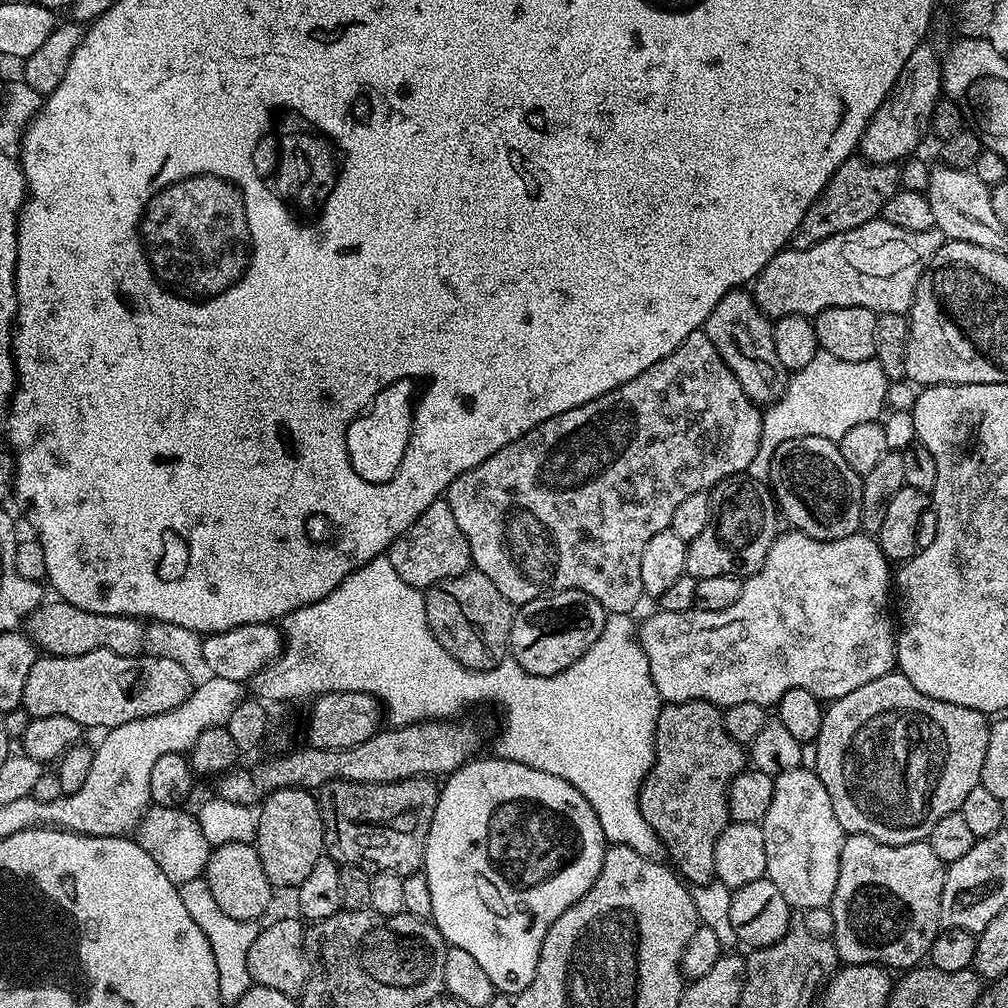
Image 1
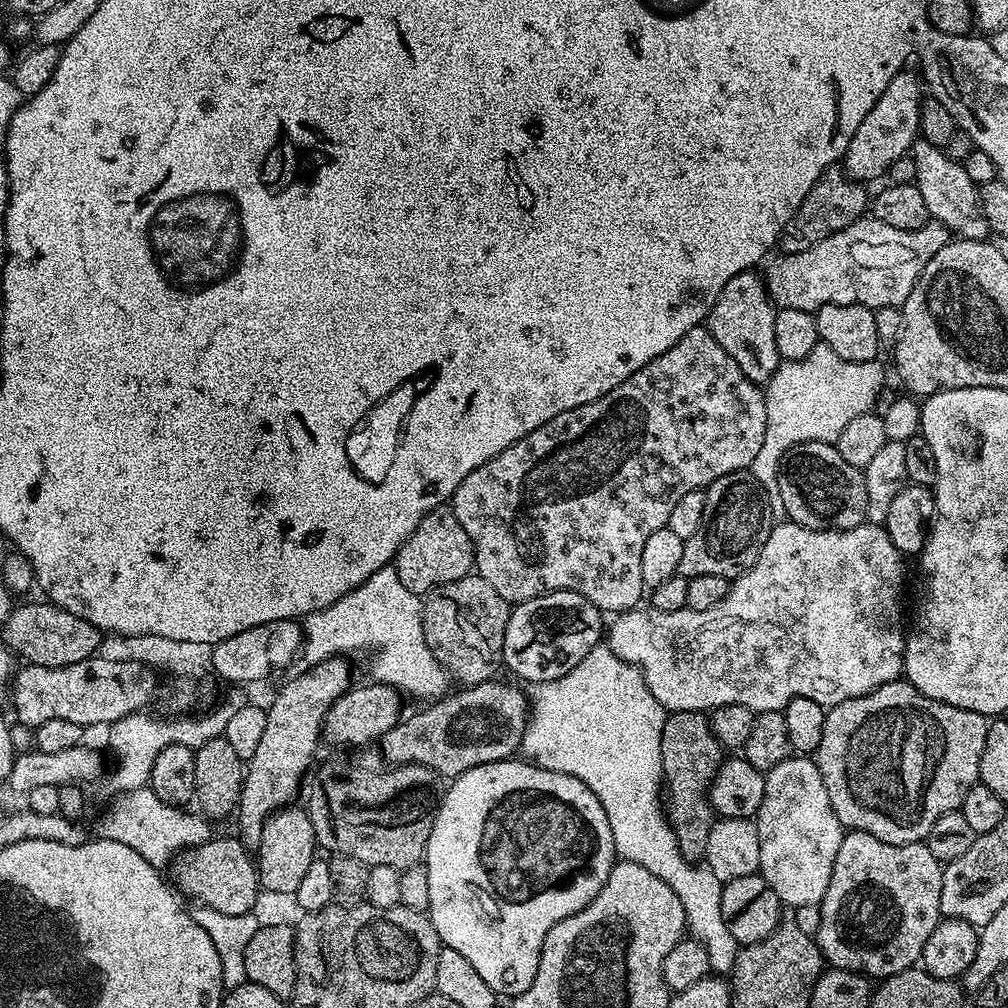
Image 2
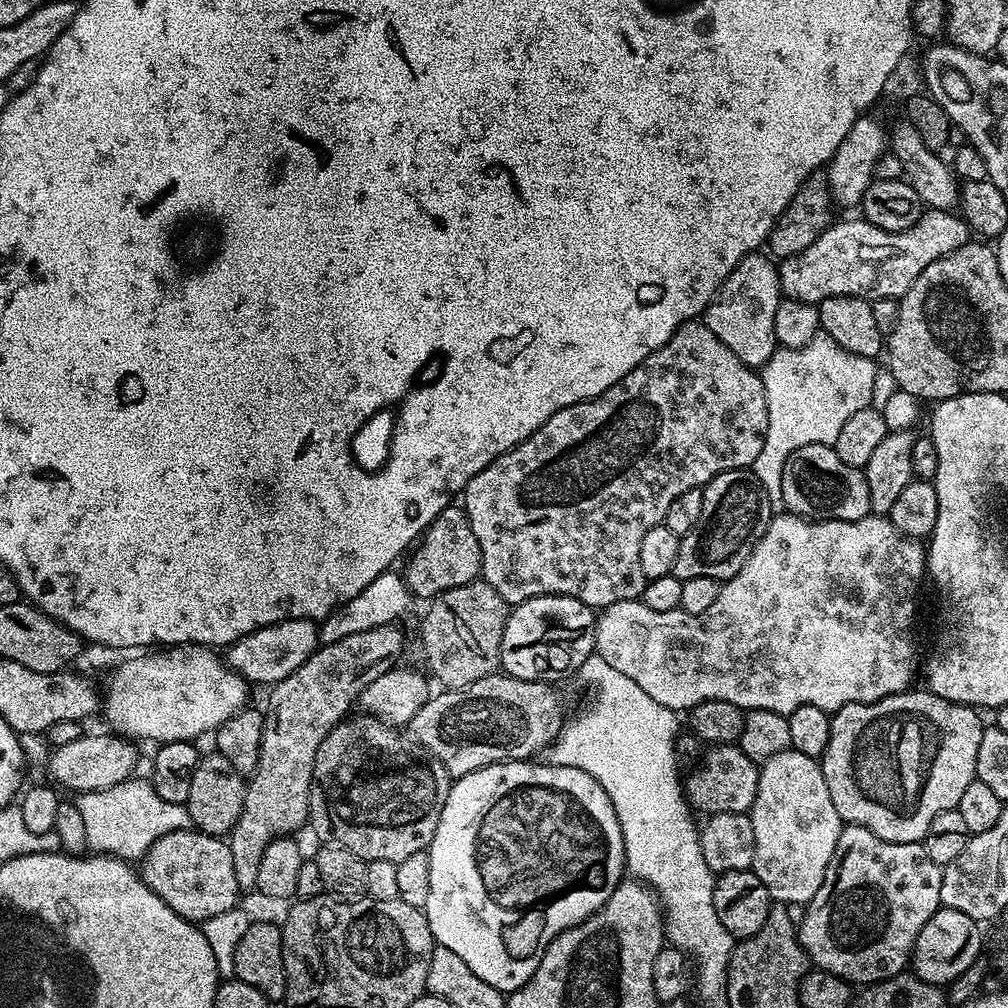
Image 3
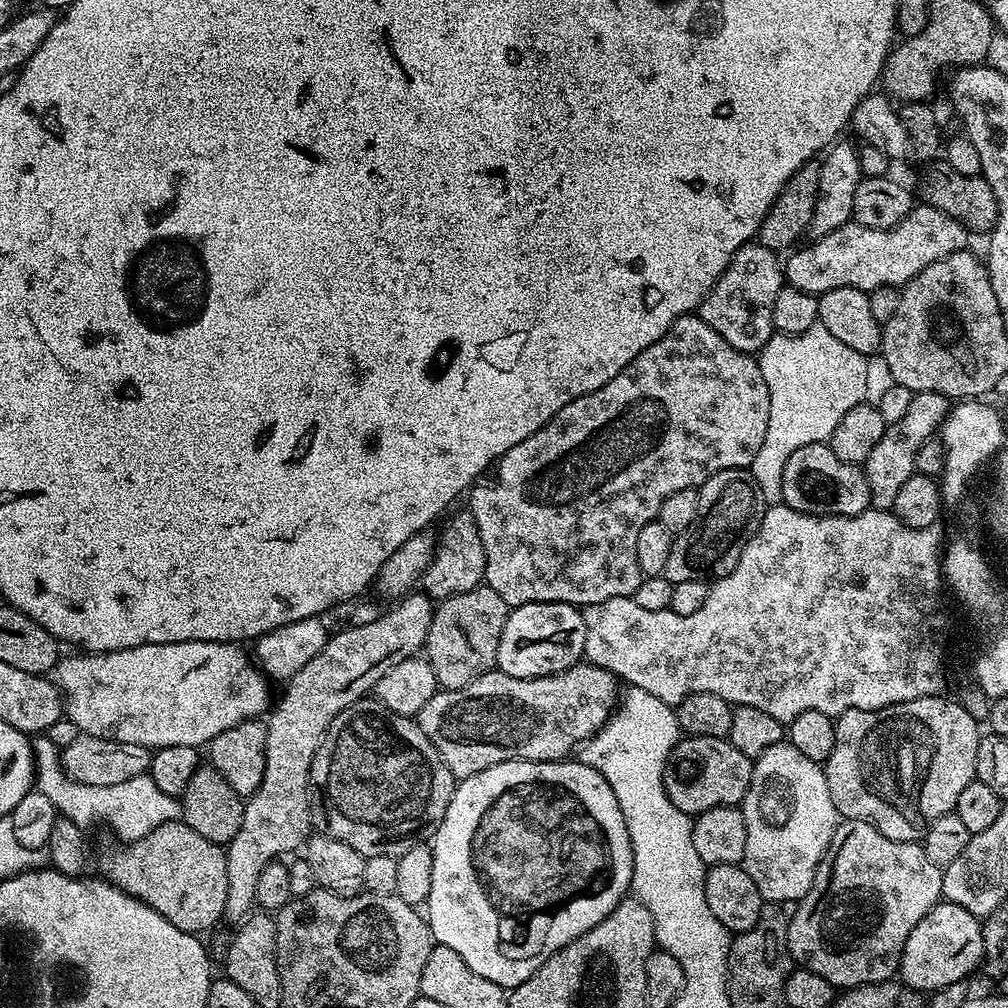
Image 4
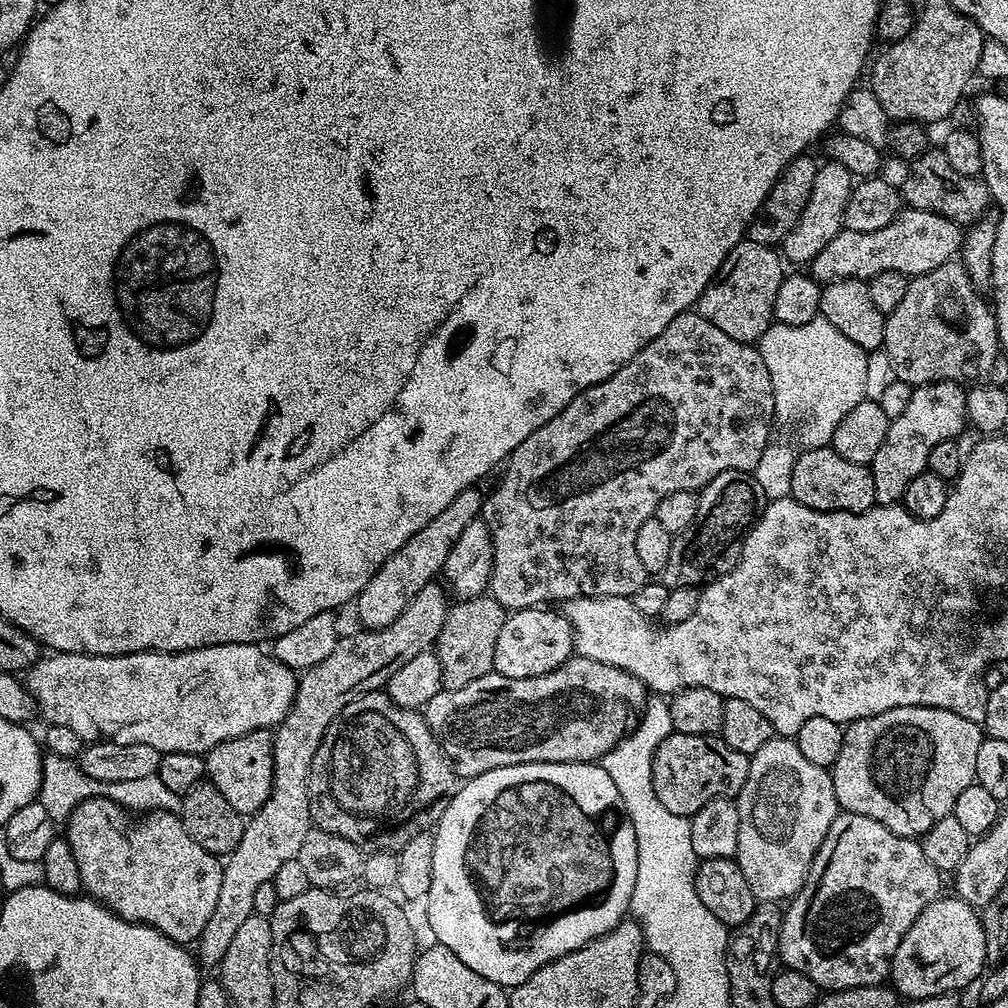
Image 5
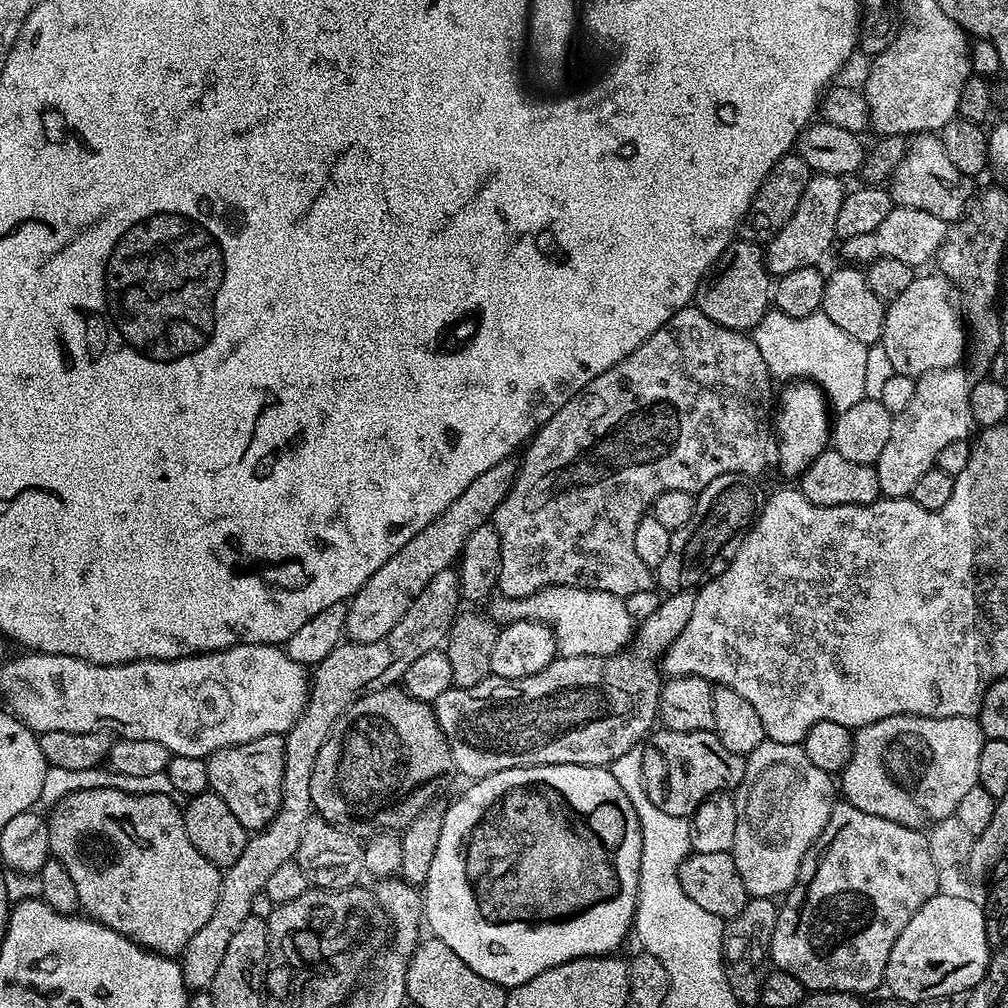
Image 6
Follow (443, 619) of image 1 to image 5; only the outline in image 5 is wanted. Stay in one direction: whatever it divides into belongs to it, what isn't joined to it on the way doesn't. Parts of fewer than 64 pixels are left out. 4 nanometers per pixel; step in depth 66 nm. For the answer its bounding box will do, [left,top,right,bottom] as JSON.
[434,595,506,690]

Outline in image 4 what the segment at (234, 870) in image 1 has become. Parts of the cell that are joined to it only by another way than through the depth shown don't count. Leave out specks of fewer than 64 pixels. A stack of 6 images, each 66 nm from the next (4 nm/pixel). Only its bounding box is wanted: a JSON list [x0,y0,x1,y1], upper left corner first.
[99,820,226,934]

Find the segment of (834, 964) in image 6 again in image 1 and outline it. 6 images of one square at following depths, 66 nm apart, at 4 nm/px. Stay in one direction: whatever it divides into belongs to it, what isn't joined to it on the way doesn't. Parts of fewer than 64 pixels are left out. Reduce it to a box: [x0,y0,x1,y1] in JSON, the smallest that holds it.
[832,835,946,970]

